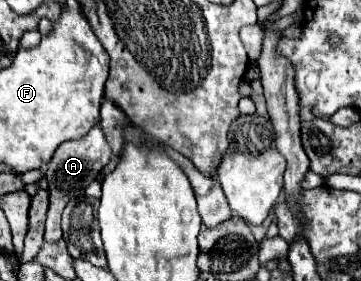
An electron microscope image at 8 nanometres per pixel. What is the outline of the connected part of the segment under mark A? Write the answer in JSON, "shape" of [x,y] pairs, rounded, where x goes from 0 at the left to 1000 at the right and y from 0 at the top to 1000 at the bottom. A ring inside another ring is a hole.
{"shape":[[[263,448],[241,484],[219,498],[197,498],[169,512],[141,577],[130,584],[125,641],[136,655],[136,747],[130,747],[130,804],[125,804],[125,854],[158,861],[169,847],[169,754],[186,733],[197,705],[213,705],[230,690],[230,676],[269,633],[269,619],[302,584],[307,569],[307,527],[280,470],[274,448]]]}

